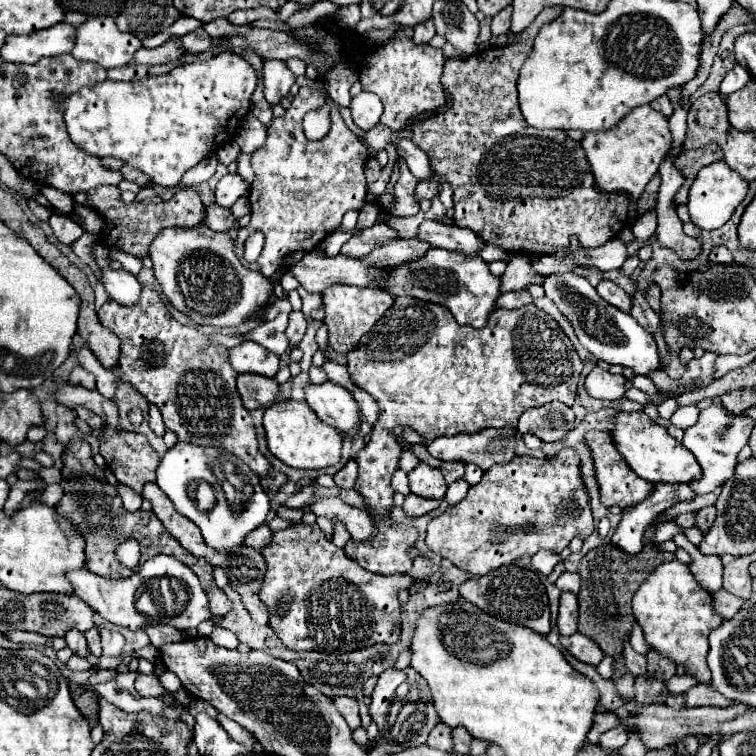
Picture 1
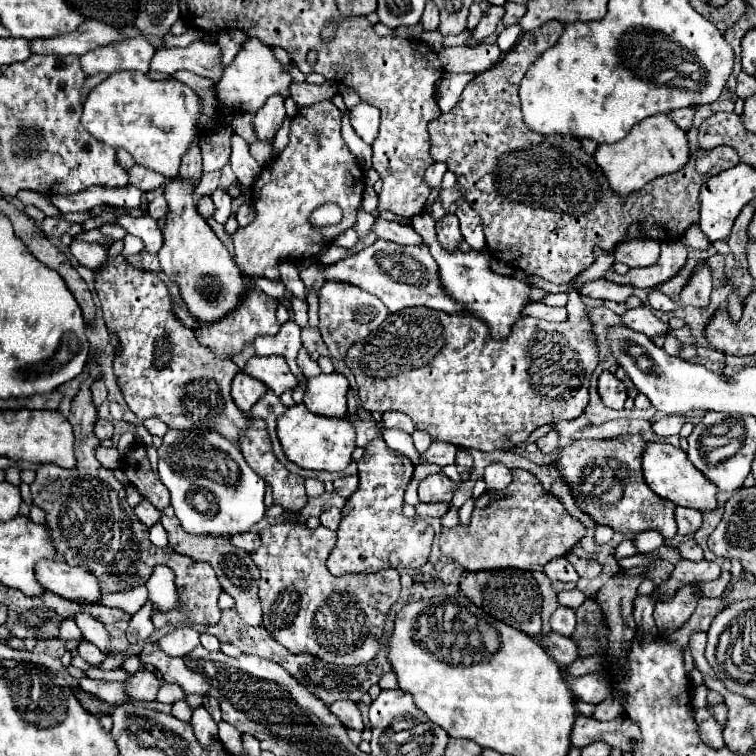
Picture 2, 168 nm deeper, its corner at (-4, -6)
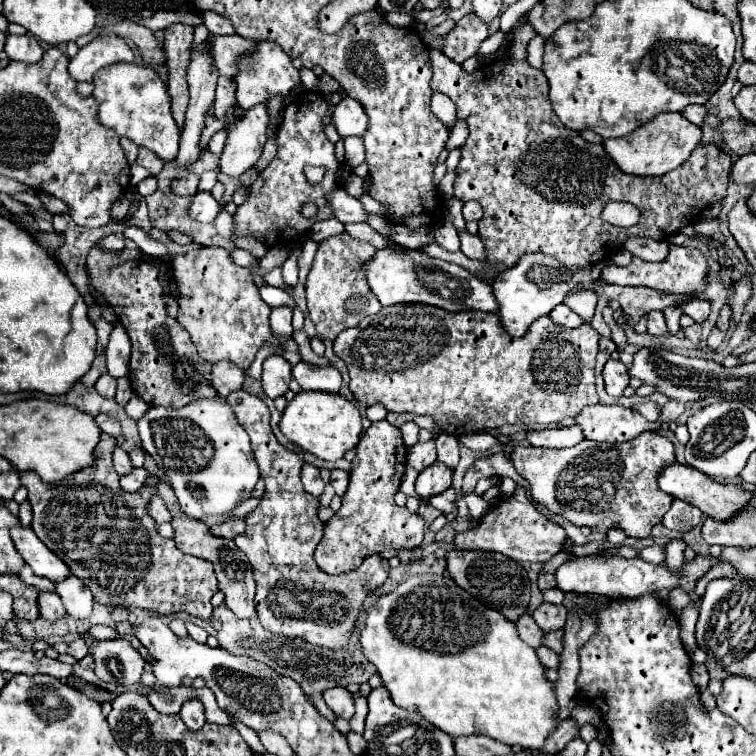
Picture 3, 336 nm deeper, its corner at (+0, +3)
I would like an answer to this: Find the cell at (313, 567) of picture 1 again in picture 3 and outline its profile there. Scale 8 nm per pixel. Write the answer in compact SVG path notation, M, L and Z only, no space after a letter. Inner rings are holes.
M237 390L231 392L227 402L251 438L255 462L265 482L265 494L261 496L259 506L245 516L245 532L235 538L235 544L249 558L257 580L257 616L273 634L299 636L309 644L327 648L347 648L359 608L371 590L387 580L389 564L379 554L373 554L353 572L337 576L325 574L313 558L313 550L323 538L325 524L317 516L321 508L319 498L305 492L301 484L303 456L277 442L269 424L269 408L261 398Z

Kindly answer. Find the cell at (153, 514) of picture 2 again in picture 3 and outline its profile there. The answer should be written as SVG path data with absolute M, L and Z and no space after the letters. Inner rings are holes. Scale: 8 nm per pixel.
M155 496L155 498L151 500L151 504L149 504L149 514L153 516L153 520L155 520L157 524L171 522L171 514L169 514L169 510L165 508L165 502L163 502L159 496Z

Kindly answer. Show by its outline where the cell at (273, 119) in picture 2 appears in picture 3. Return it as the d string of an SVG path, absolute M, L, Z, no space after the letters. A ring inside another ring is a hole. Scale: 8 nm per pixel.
M257 104L251 110L247 110L243 120L239 120L229 132L219 160L219 172L237 178L245 170L255 166L267 140L267 122L269 114L265 104Z

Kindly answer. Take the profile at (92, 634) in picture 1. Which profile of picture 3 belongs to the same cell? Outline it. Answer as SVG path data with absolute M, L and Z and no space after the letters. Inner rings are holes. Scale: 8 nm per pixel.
M77 638L77 640L73 640L73 642L69 644L69 648L67 648L67 654L71 654L75 660L81 660L81 658L85 658L85 656L89 654L87 642L85 642L83 638Z

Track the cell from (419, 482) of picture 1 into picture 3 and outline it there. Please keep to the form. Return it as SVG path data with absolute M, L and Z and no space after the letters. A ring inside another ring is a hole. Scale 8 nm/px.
M435 462L433 466L425 468L419 476L417 476L417 484L415 490L421 498L431 498L435 494L445 492L451 486L451 468L445 466L443 462Z

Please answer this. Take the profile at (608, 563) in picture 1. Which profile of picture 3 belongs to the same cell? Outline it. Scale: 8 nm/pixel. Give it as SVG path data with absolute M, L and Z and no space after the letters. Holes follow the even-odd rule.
M557 630L557 632L549 632L549 634L545 634L545 640L543 640L543 644L547 646L547 648L551 648L553 652L557 652L557 654L561 654L561 650L563 650L563 632L561 630Z

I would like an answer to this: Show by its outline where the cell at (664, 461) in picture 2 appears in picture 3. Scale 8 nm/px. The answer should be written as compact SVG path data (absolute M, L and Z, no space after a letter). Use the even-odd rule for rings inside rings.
M677 462L671 464L669 468L665 468L665 472L659 474L659 488L663 492L671 494L673 498L681 498L683 502L699 508L705 516L709 516L713 520L723 520L723 522L731 520L753 498L753 492L749 492L749 490L743 490L743 488L731 486L731 484L715 482L713 478L705 476L703 472L697 472L691 466L683 466L683 464L677 464Z

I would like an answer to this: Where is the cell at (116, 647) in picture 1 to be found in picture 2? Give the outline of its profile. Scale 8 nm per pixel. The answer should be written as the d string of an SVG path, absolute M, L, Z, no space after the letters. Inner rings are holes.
M77 615L75 623L79 625L79 629L83 631L83 637L87 641L91 641L93 645L97 645L105 655L109 655L109 633L103 627L103 623L99 623L97 619L93 619L91 615Z

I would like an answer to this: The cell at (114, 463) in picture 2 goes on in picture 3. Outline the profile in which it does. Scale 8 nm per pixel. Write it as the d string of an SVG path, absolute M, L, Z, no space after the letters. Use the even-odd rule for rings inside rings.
M117 446L115 454L113 454L113 464L115 464L115 470L117 470L121 476L125 476L125 474L129 474L129 472L133 470L131 460L129 460L127 452L125 452L121 446Z

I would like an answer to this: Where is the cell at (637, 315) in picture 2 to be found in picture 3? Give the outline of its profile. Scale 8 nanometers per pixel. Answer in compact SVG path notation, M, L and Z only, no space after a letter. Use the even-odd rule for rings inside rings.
M651 312L647 318L647 332L653 336L663 336L667 334L667 326L665 326L665 318L661 312Z

